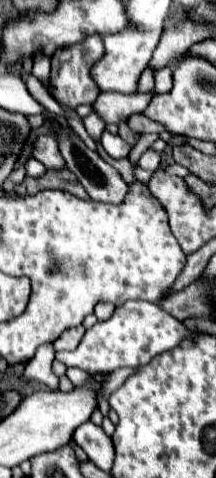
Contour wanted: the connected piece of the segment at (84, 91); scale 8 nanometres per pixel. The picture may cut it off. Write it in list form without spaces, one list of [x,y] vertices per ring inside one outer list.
[[[98,33],[88,35],[84,41],[64,47],[62,51],[70,51],[70,59],[68,61],[58,61],[58,51],[54,51],[52,55],[52,73],[50,73],[50,95],[60,103],[66,105],[70,109],[78,107],[78,105],[92,105],[96,101],[96,97],[100,95],[98,85],[94,85],[94,79],[90,77],[90,65],[94,65],[94,61],[98,61],[98,57],[102,57],[104,53],[104,45],[102,45],[102,37]]]

